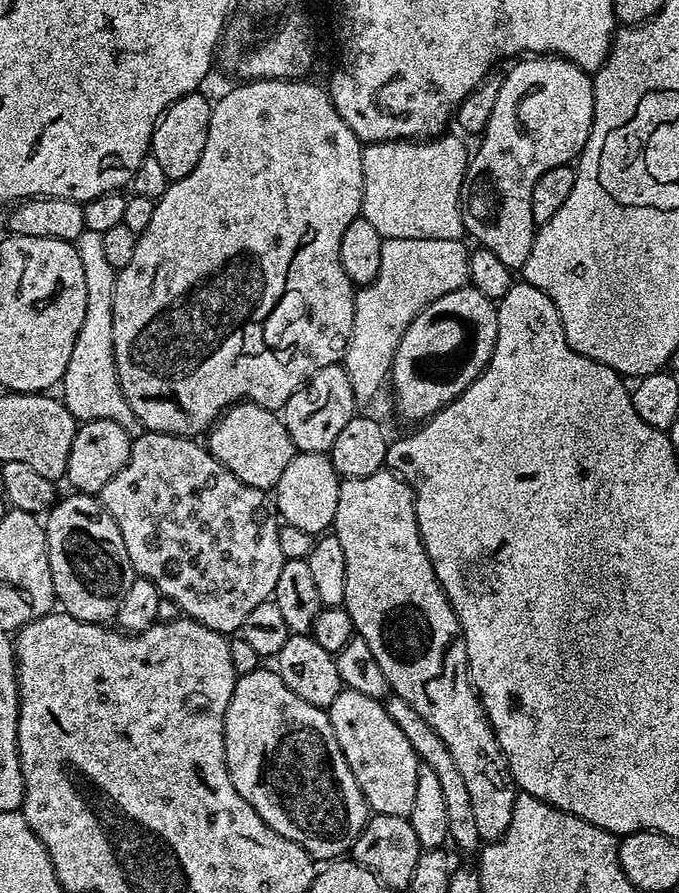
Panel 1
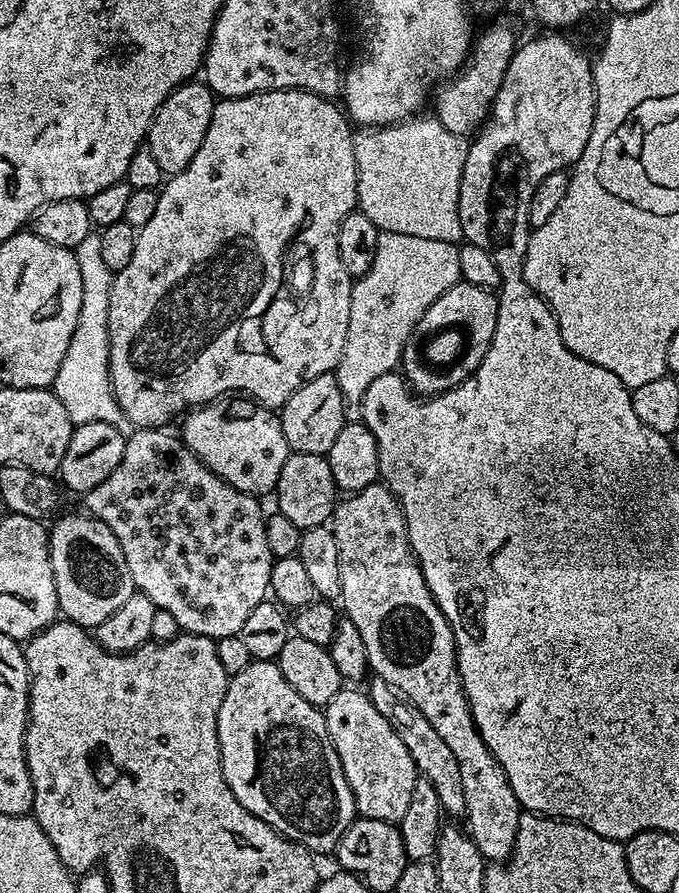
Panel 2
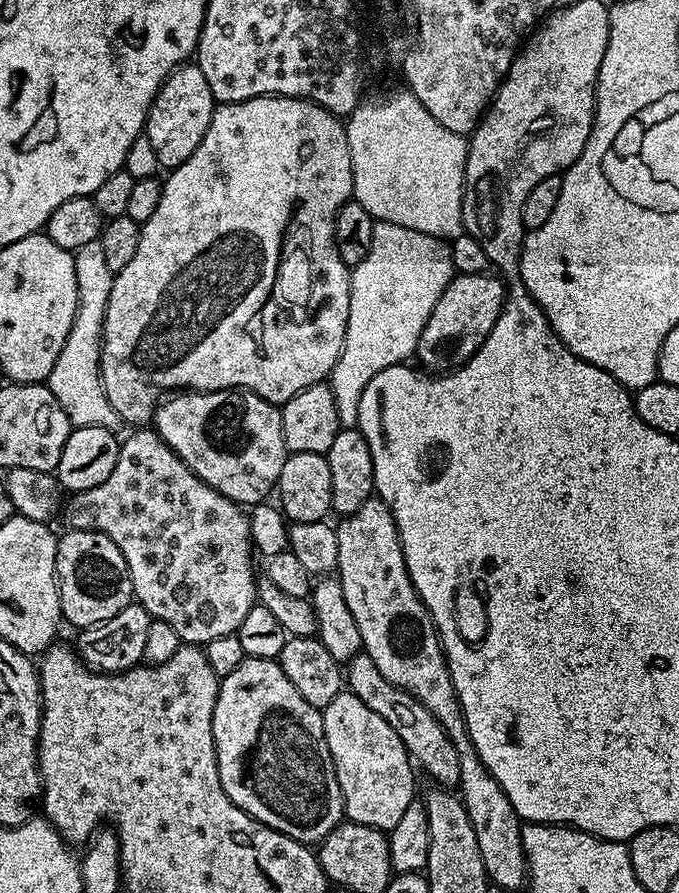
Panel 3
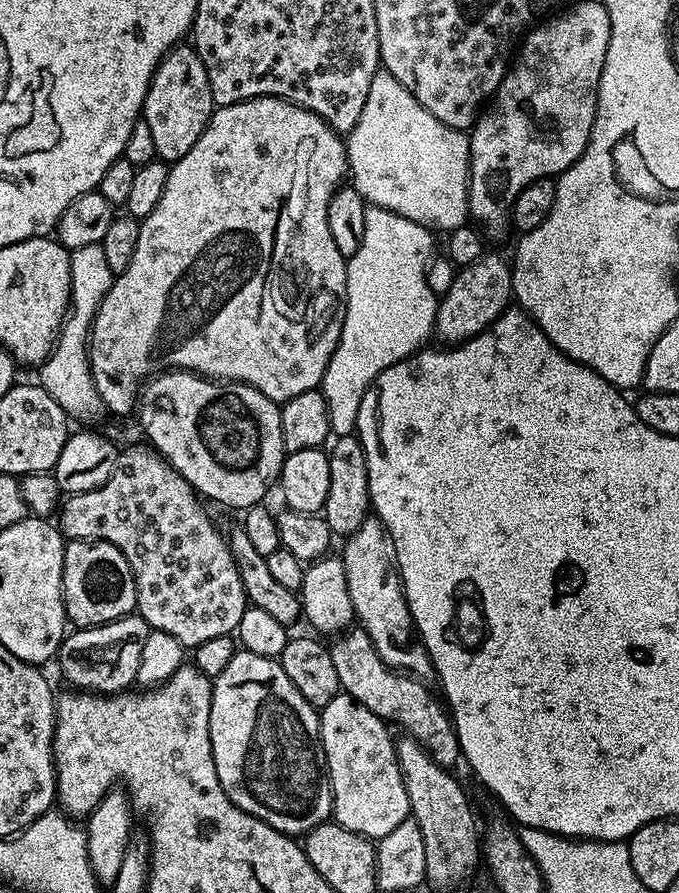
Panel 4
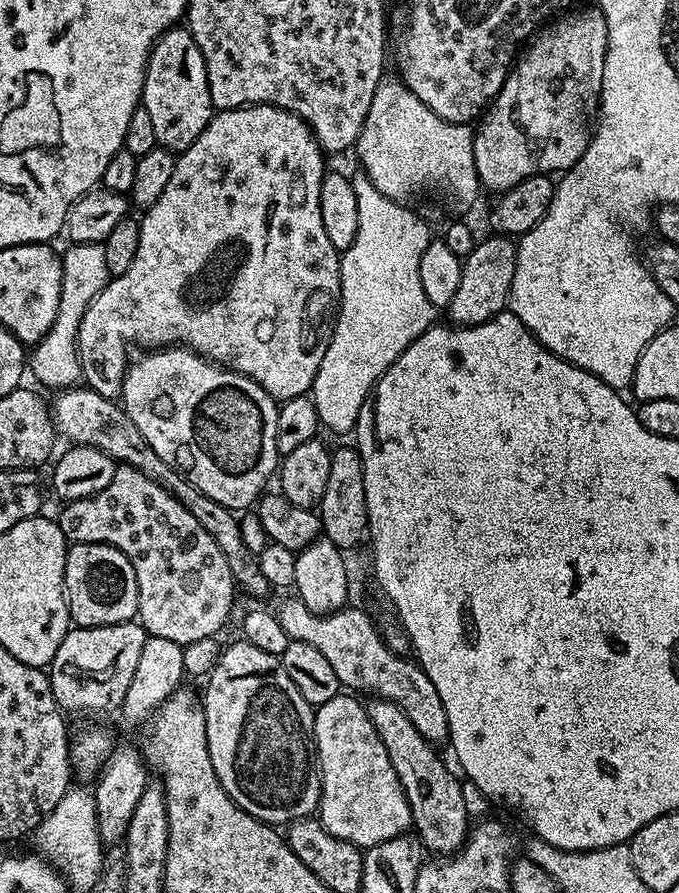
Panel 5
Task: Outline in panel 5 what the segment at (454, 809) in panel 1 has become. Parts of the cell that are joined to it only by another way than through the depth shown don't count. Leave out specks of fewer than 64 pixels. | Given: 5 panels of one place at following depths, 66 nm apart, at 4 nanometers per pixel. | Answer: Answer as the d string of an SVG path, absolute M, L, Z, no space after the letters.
M291 599L282 601L274 608L289 640L306 642L322 650L322 655L329 660L345 689L356 694L369 692L369 697L394 702L394 706L398 706L398 710L402 710L402 714L414 722L418 734L422 734L422 738L432 745L440 746L440 743L448 740L446 710L442 706L442 698L438 698L438 690L434 690L434 682L426 678L415 659L386 646L381 629L376 629L375 622L362 609L345 606L329 616L319 616L308 610L300 599Z

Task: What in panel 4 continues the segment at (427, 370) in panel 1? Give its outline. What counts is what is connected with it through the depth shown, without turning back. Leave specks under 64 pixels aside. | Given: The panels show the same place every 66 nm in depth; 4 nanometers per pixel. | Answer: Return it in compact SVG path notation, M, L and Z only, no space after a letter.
M485 254L478 262L468 264L459 269L447 292L439 297L437 306L435 339L448 346L464 343L479 332L488 331L488 327L496 321L505 308L513 303L512 270L509 261L500 256Z

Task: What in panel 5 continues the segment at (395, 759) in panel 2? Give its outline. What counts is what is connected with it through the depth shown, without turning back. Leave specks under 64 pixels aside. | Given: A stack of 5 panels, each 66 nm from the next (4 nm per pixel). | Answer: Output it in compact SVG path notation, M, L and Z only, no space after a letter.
M341 694L315 709L316 763L320 769L318 819L334 838L342 838L361 850L367 850L378 842L405 835L412 828L412 815L406 794L398 782L398 774L394 774L394 766L390 766L390 754L386 754L386 746L382 746L382 738L378 738L378 730L374 730L370 722L367 707L355 699L359 700L355 695Z

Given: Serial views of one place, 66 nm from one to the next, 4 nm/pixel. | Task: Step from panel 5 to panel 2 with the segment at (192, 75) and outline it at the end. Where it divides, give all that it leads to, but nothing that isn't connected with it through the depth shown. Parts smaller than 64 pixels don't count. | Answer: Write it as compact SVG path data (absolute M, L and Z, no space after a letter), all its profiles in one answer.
M203 82L180 84L162 102L162 106L152 117L146 146L154 154L154 162L158 162L165 177L176 176L182 170L186 170L190 162L194 162L194 154L198 154L198 146L202 146L202 138L206 138L206 130L210 130L210 118L214 114L217 103L217 97L212 89Z

